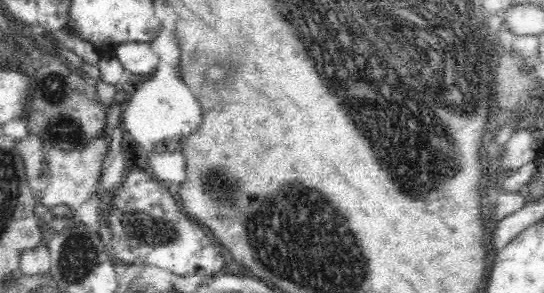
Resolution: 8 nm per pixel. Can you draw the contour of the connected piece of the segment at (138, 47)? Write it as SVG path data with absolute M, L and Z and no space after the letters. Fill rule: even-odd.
M125 42L119 44L113 53L122 63L124 70L135 75L147 75L157 67L158 55L150 48L149 43Z

